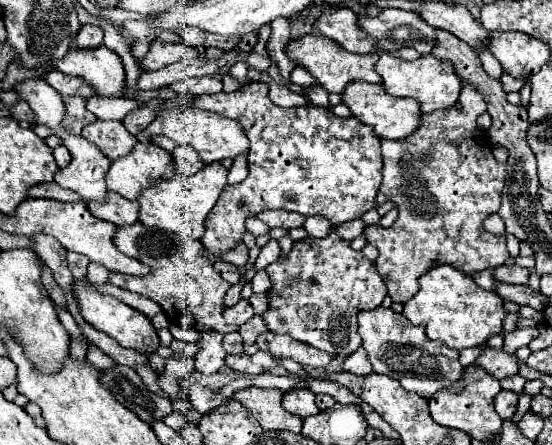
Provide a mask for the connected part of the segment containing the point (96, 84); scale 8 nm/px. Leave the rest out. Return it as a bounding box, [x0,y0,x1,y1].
[54,45,124,97]

